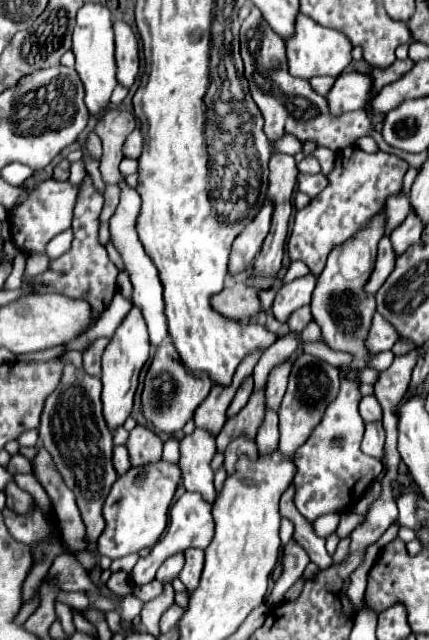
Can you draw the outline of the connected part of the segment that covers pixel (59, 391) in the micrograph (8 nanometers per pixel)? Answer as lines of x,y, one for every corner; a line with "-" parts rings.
65,365
59,387
45,401
39,425
39,439
53,457
65,485
77,497
77,507
87,525
87,541
97,541
105,527
101,507
111,485
117,479
111,461
111,431
101,413
101,381
87,375
83,369
77,369
75,365

